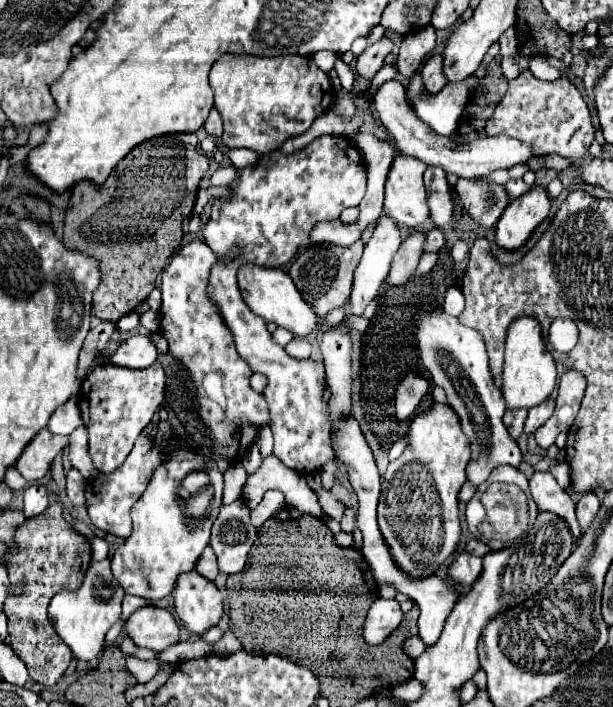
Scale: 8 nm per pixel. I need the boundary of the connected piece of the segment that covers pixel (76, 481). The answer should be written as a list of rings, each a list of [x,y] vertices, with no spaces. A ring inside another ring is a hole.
[[[75,468],[67,472],[67,496],[75,508],[85,504],[85,478]]]

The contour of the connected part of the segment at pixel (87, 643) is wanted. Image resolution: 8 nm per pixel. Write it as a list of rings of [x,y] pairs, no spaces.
[[[109,560],[91,562],[83,586],[75,592],[59,592],[53,596],[49,604],[49,618],[59,634],[59,638],[71,648],[73,656],[83,662],[91,662],[99,656],[105,646],[107,630],[121,620],[121,600],[125,590],[119,586],[115,576],[111,574]]]

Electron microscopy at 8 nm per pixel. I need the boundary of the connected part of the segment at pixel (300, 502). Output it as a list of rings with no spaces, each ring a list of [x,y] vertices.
[[[273,454],[263,458],[261,468],[247,478],[243,486],[243,498],[247,506],[255,508],[261,502],[261,496],[265,494],[265,490],[271,490],[271,488],[277,488],[279,492],[283,492],[285,502],[295,506],[299,512],[311,514],[317,518],[323,514],[315,492],[307,486],[305,476],[283,466],[283,462],[279,462]]]

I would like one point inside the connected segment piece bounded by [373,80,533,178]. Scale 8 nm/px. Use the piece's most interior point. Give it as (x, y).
(412, 138)

